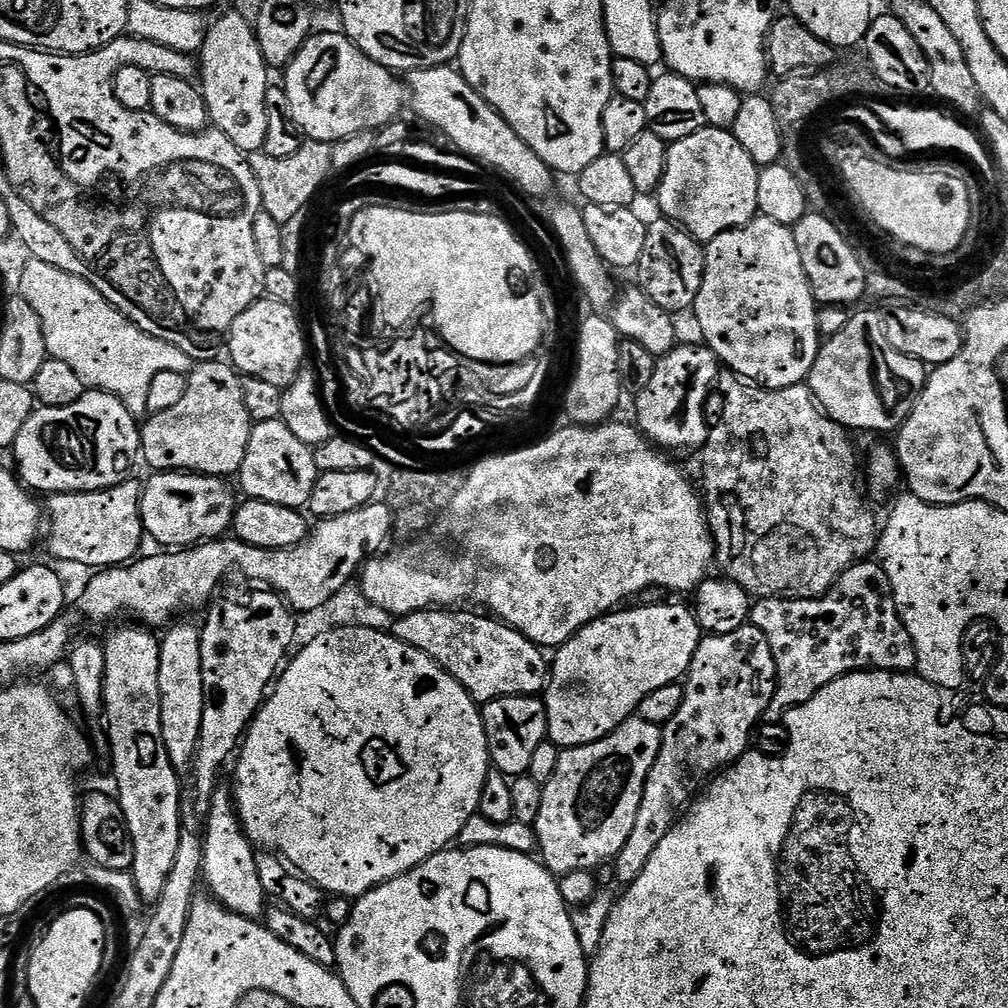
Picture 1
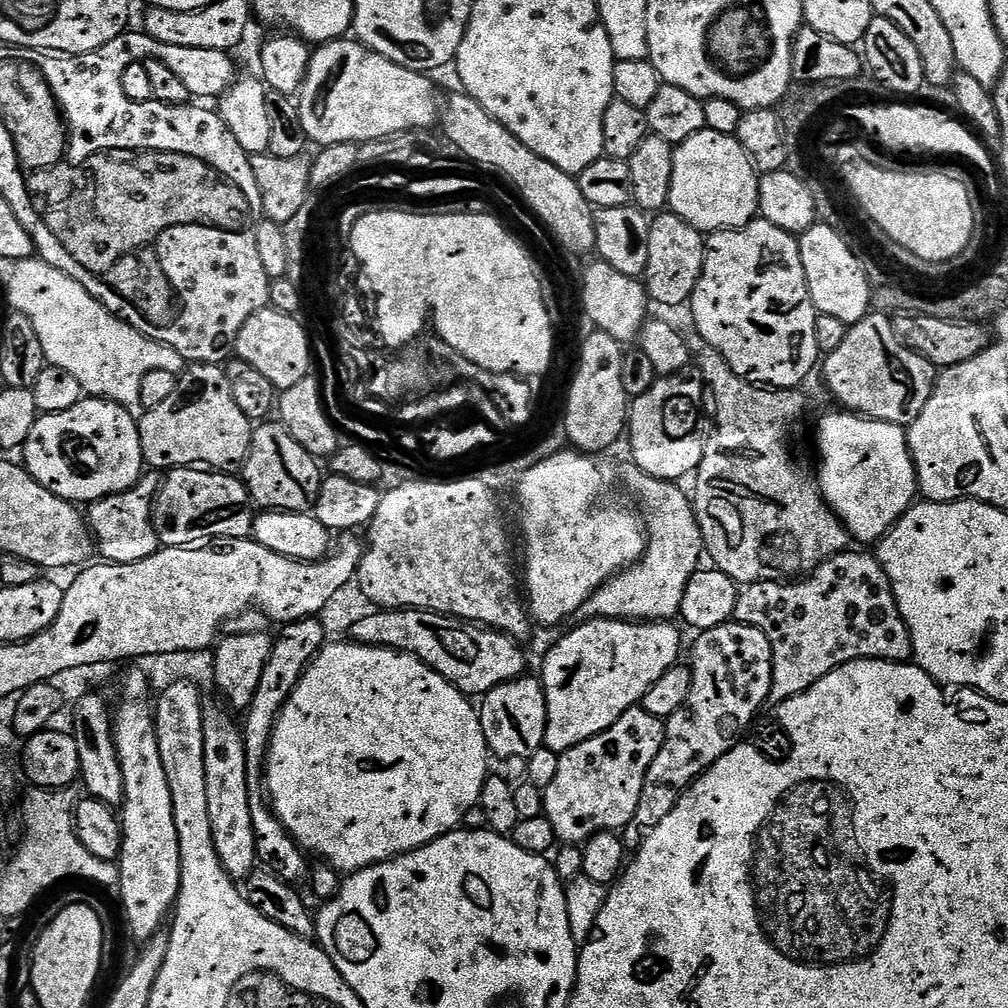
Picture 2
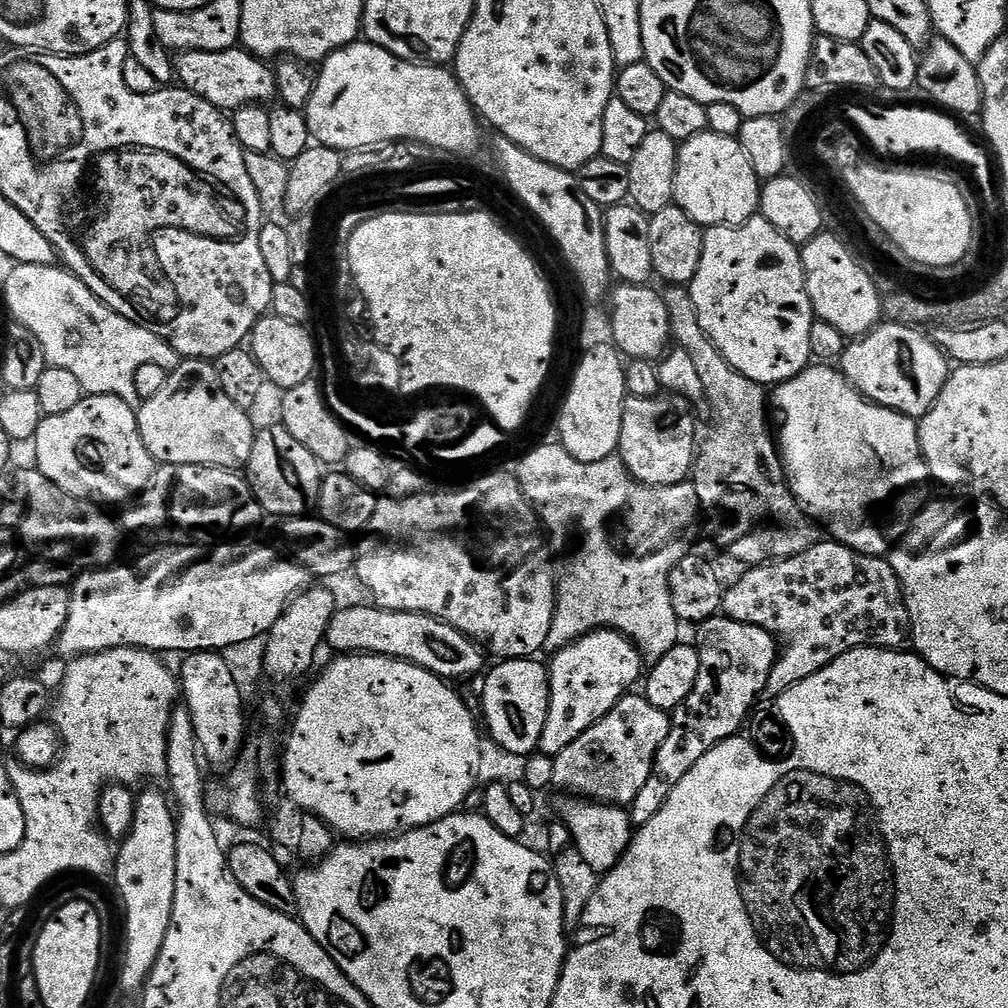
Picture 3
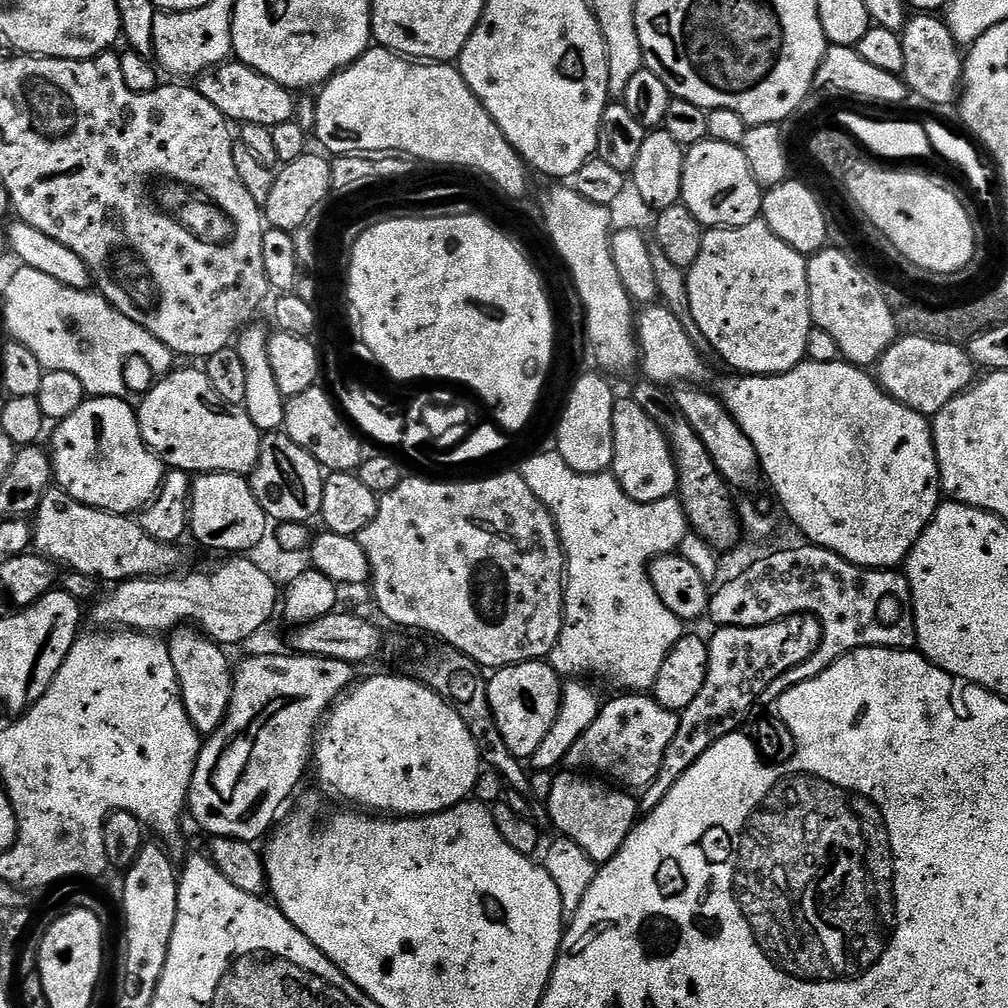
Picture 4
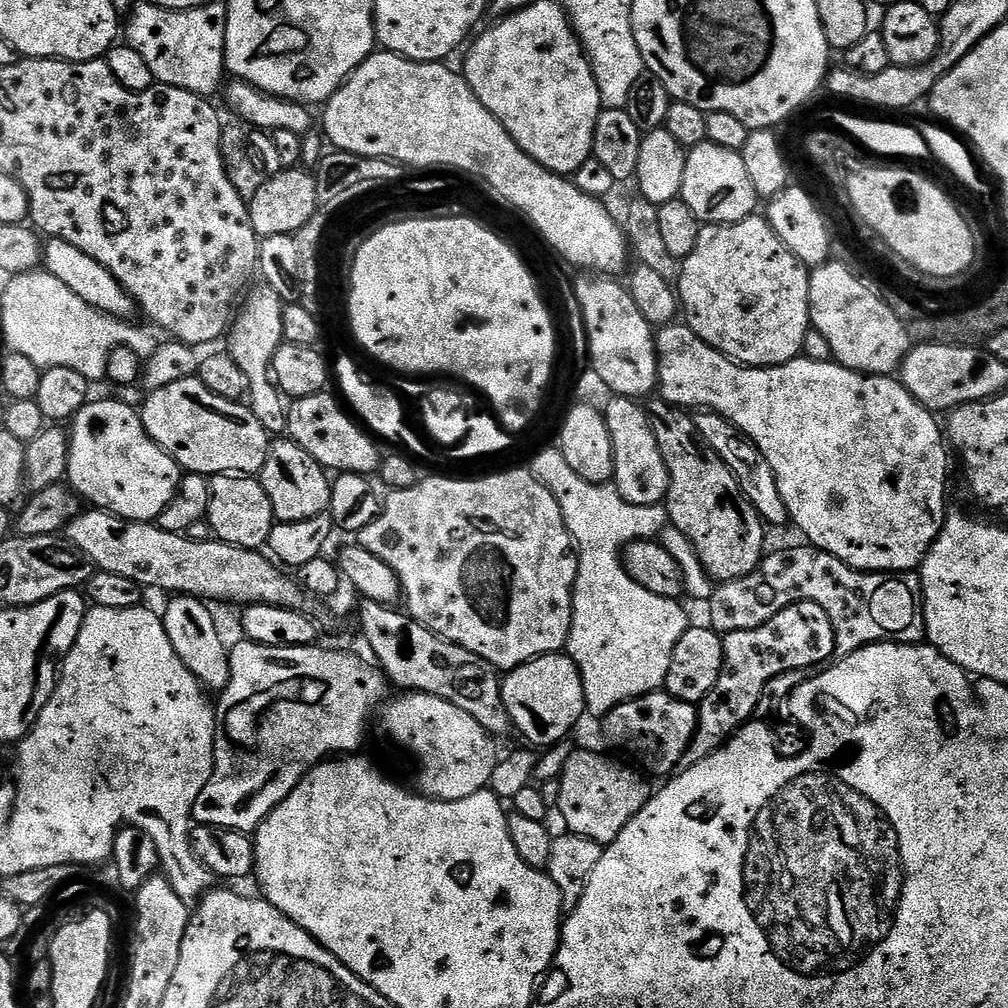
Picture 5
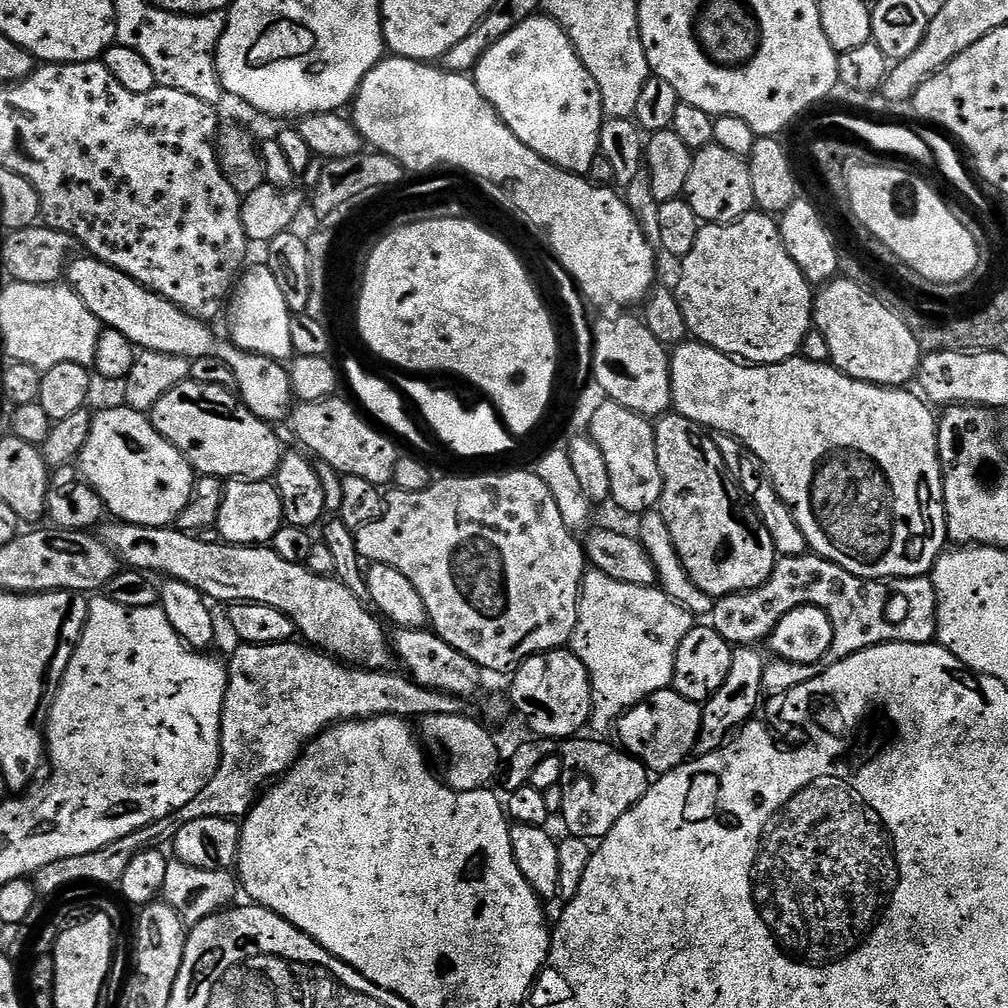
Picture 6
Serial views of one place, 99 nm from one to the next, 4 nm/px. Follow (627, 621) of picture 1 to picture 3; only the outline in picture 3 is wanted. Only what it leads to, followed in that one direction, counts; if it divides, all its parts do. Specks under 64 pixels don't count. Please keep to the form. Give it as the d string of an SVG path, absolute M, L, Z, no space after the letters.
M611 630L590 632L553 655L550 662L550 702L539 751L553 758L562 754L562 750L566 750L605 716L609 716L616 705L635 689L632 687L641 683L646 668L634 643L621 633Z

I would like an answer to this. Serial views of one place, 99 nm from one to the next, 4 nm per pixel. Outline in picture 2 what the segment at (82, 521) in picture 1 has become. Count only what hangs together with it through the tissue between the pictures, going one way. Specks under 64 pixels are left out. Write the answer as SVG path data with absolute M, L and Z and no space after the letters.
M148 470L130 490L104 496L91 501L86 508L88 527L94 537L95 547L105 561L113 564L142 562L150 554L160 551L162 545L152 517L152 506L160 492L162 476L159 471Z

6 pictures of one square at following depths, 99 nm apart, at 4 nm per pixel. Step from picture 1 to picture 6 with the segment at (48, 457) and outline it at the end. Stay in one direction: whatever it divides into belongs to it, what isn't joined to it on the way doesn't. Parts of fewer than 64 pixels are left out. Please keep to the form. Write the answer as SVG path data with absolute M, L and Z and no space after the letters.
M119 407L93 415L90 436L78 457L79 475L102 498L109 517L147 528L175 525L196 488L197 473L191 462L158 434L145 413Z

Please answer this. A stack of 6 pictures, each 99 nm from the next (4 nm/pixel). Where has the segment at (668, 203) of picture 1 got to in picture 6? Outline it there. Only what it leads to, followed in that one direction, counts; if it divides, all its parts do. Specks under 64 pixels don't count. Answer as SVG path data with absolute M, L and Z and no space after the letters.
M717 144L699 149L692 157L690 178L686 178L683 199L704 224L732 224L754 208L754 190L750 190L750 170L741 157L722 150Z

